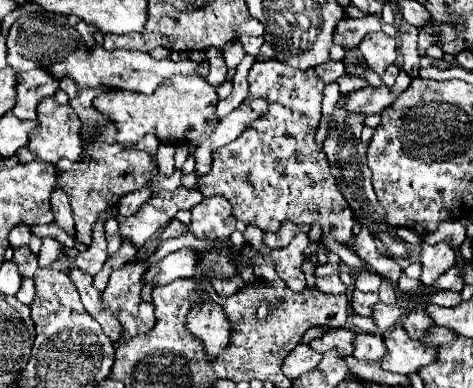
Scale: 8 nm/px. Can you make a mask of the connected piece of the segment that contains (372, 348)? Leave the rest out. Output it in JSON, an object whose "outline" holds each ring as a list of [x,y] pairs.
{"outline":[[[357,334],[353,346],[355,346],[353,356],[361,360],[369,360],[371,364],[381,364],[381,360],[387,354],[387,348],[379,334]]]}

